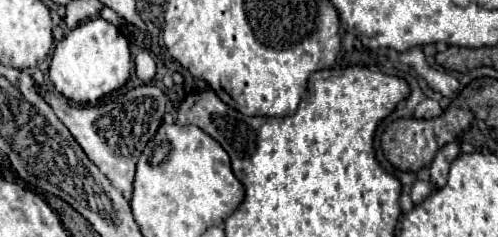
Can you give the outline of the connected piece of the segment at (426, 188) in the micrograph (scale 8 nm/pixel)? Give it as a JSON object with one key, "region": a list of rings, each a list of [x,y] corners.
{"region":[[[419,179],[419,181],[413,185],[413,189],[411,189],[411,201],[413,201],[415,205],[419,205],[425,197],[431,195],[431,191],[433,191],[433,185],[429,183],[429,179]]]}

